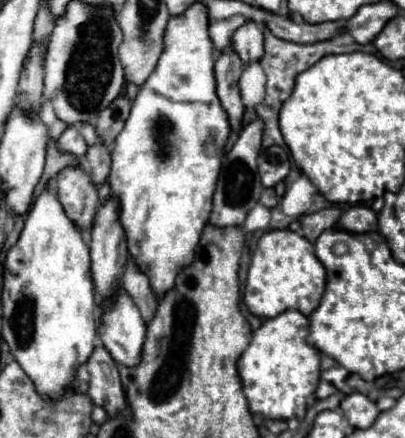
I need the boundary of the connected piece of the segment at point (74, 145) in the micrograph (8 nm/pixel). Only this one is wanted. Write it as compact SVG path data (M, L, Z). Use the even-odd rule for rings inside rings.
M71 125L63 131L63 135L57 141L57 147L59 147L59 151L69 151L77 159L83 159L85 153L87 153L87 143L81 137L77 125Z

